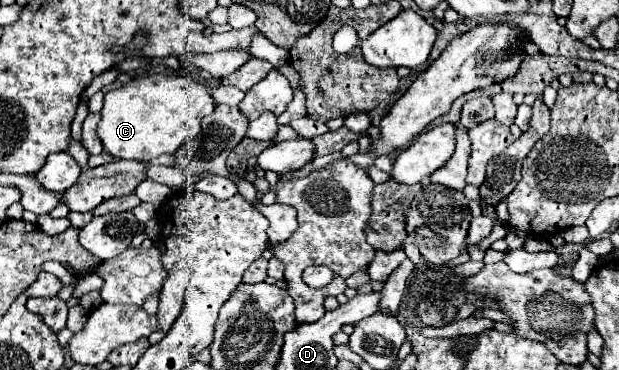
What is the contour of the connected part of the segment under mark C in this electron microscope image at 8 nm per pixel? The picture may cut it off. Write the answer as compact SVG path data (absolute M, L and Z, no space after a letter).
M146 75L136 77L122 89L104 95L98 137L104 151L114 159L152 161L160 155L176 153L184 143L200 133L200 121L214 113L214 99L208 87L186 75Z

